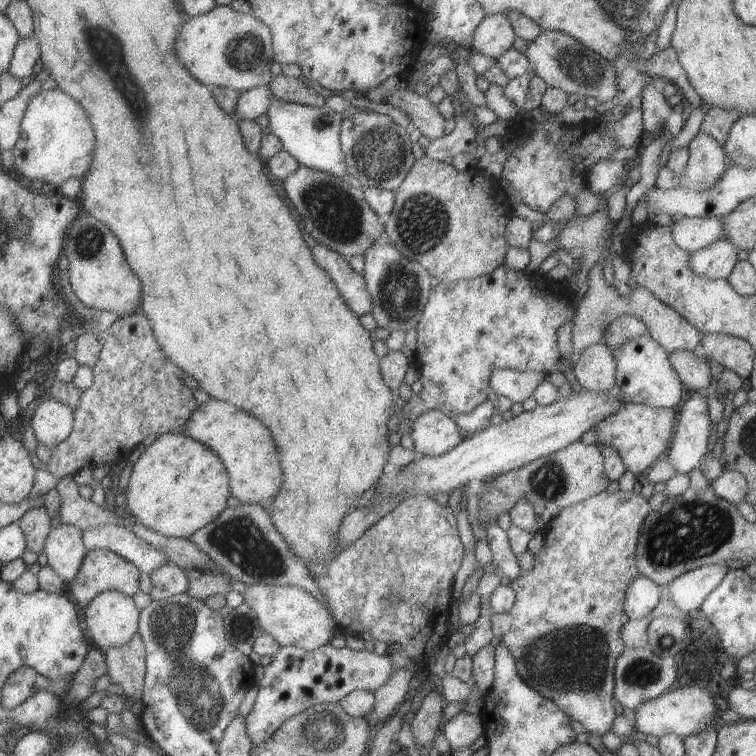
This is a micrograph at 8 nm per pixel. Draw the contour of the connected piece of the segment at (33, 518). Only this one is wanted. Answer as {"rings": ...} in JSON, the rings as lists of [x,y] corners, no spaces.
{"rings":[[[40,506],[28,510],[20,520],[17,520],[26,538],[26,549],[35,553],[44,551],[45,540],[53,528],[50,519],[50,507]]]}

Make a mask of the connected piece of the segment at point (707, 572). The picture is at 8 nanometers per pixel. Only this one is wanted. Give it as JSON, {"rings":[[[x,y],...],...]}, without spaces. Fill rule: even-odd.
{"rings":[[[720,562],[684,573],[670,584],[670,598],[682,612],[700,614],[702,604],[730,569],[727,562]]]}

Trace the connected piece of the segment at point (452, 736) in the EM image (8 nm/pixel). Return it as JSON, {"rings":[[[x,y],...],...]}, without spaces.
{"rings":[[[462,711],[450,720],[445,720],[442,724],[448,742],[450,742],[450,752],[456,752],[460,748],[466,748],[474,744],[482,733],[485,732],[485,724],[480,714]]]}

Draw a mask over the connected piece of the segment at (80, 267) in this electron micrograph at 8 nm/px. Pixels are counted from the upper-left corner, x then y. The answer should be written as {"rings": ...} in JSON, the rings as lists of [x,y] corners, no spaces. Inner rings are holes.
{"rings":[[[83,207],[66,230],[64,254],[69,262],[67,273],[72,290],[82,304],[97,310],[110,310],[123,317],[133,315],[140,308],[142,284],[128,266],[120,241],[108,226],[88,214]]]}

